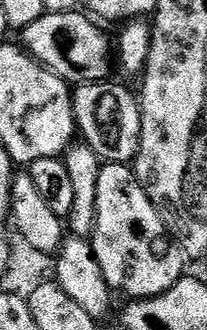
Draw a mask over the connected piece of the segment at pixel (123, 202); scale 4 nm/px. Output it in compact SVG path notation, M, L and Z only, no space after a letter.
M123 162L101 165L96 223L90 241L106 284L114 292L120 293L121 290L129 294L129 299L139 300L164 294L185 277L185 255L173 242L162 216L158 216L131 165Z

